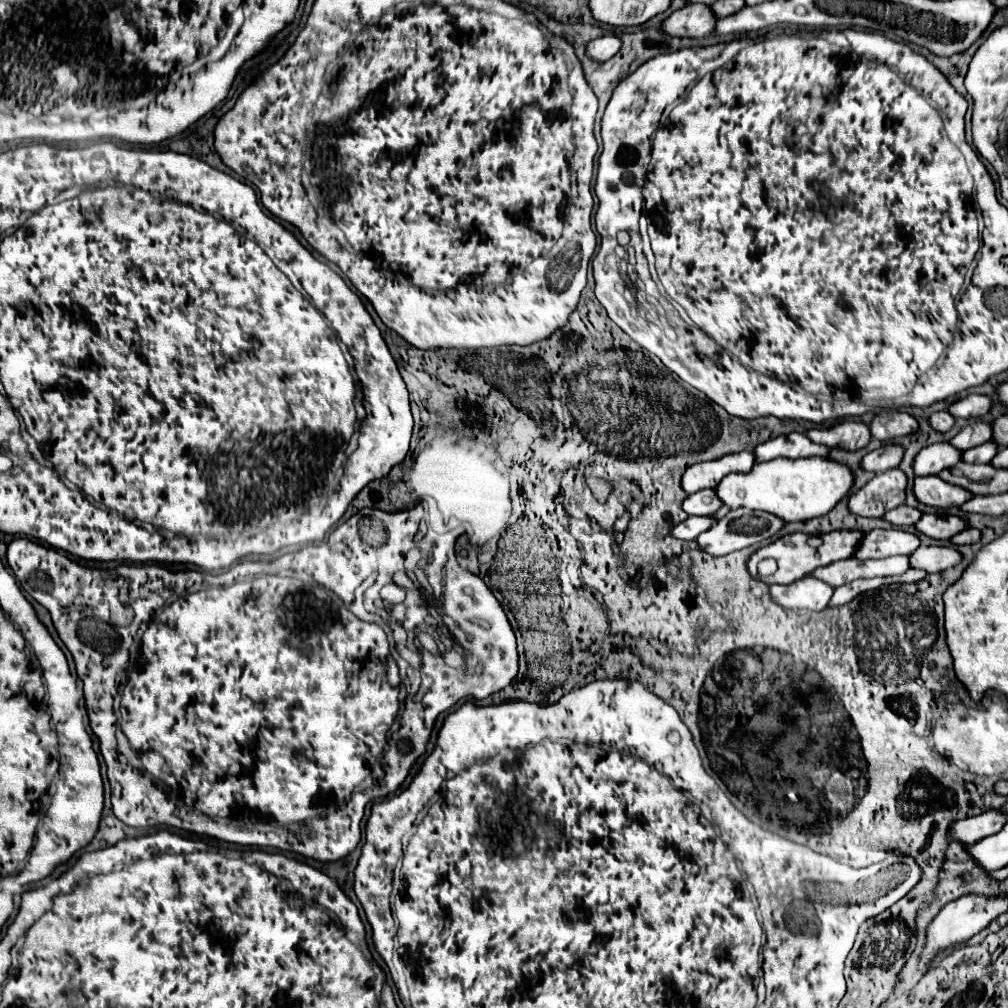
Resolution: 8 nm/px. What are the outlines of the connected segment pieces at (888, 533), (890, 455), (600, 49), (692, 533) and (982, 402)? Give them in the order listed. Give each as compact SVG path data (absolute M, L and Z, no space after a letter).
M874 529L866 533L852 557L856 559L884 559L892 555L908 555L914 553L920 545L918 535L900 531L900 529Z
M892 443L882 445L880 449L876 449L876 451L868 453L868 455L864 455L862 461L860 461L860 467L862 467L864 471L884 473L884 471L888 471L888 469L892 469L892 467L898 465L900 453L902 453L902 449L900 449L898 445L892 445Z
M604 35L604 37L592 39L586 43L586 57L592 61L598 61L598 63L606 63L606 59L614 57L620 47L622 47L622 43L618 37Z
M688 517L686 521L674 525L670 529L670 535L682 541L694 541L694 537L700 535L700 531L704 531L708 525L712 525L712 517Z
M966 395L964 399L958 399L948 407L948 413L954 419L976 419L988 413L992 407L992 401L986 395Z

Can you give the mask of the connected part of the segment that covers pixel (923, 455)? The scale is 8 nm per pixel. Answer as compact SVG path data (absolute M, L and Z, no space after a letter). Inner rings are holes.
M934 443L924 447L914 457L914 473L916 475L936 475L940 469L948 469L960 461L960 451L952 449L948 443Z

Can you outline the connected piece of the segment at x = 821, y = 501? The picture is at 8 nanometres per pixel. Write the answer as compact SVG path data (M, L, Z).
M772 459L768 463L756 463L748 473L730 473L716 487L716 495L722 505L730 509L746 507L772 513L782 521L808 521L834 509L834 505L848 495L852 481L852 473L848 473L842 463L830 459Z

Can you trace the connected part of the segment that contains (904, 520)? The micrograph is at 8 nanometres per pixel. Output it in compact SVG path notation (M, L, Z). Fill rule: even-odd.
M900 505L900 507L884 513L882 519L888 521L888 523L892 523L892 525L896 525L896 527L902 527L902 525L914 525L920 515L922 513L918 509L908 507L908 505Z

